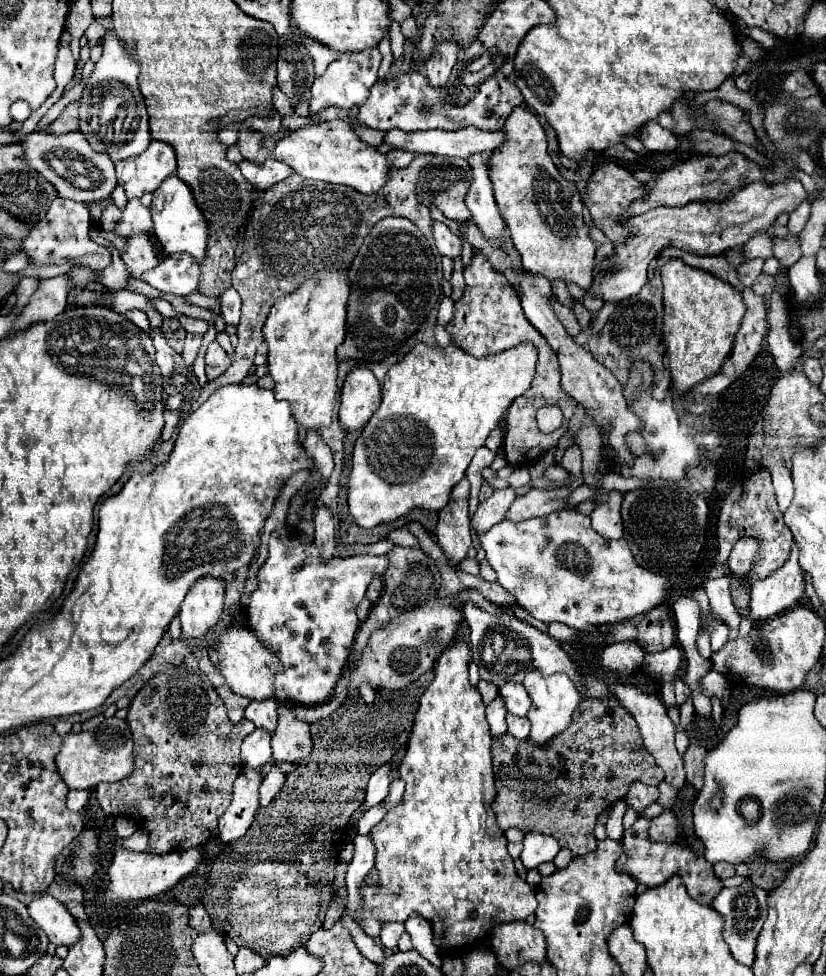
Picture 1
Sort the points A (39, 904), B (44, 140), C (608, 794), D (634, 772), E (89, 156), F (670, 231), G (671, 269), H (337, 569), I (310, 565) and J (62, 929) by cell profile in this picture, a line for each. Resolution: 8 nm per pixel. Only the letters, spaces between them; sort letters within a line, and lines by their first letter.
A J
B E
C D
F
G
H I

